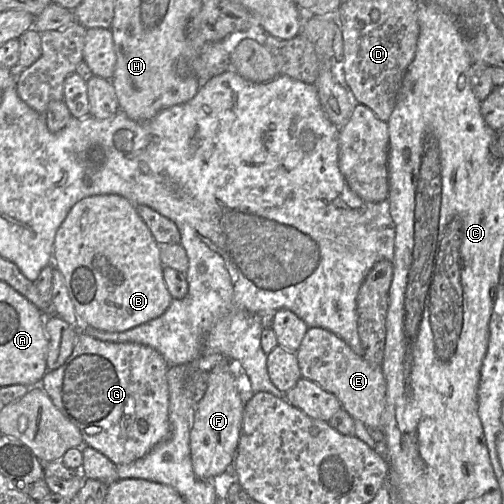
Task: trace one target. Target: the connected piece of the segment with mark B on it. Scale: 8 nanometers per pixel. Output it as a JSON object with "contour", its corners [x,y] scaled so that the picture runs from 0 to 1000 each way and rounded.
{"contour":[[[188,387],[155,399],[111,460],[105,530],[123,544],[165,647],[248,659],[323,625],[341,587],[323,554],[317,486],[250,393]]]}

